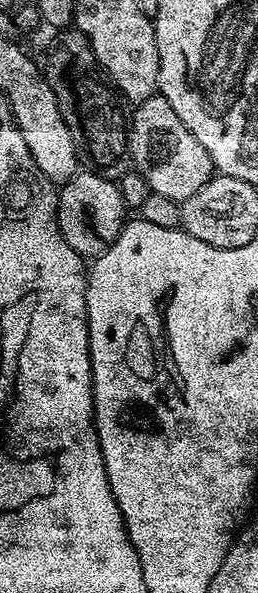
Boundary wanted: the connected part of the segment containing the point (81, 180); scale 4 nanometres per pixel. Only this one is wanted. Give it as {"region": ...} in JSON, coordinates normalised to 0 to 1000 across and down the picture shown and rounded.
{"region":[[[357,288],[318,290],[248,320],[236,334],[236,374],[244,390],[291,417],[291,423],[333,437],[372,437],[438,411],[492,373],[492,354],[450,304],[395,298]]]}

